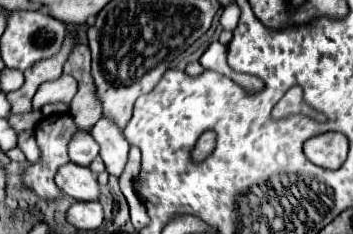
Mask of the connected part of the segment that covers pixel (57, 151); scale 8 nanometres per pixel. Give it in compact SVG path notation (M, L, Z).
M63 113L63 115L49 115L49 117L43 117L37 127L35 127L35 137L37 137L37 145L41 149L41 159L31 163L23 175L21 175L21 185L27 187L29 191L33 191L39 199L43 201L55 201L55 199L63 199L65 193L55 185L55 173L59 171L59 167L67 165L71 159L69 159L69 153L67 153L67 145L71 143L73 135L79 131L79 127L75 125L73 121L73 115L71 113Z

